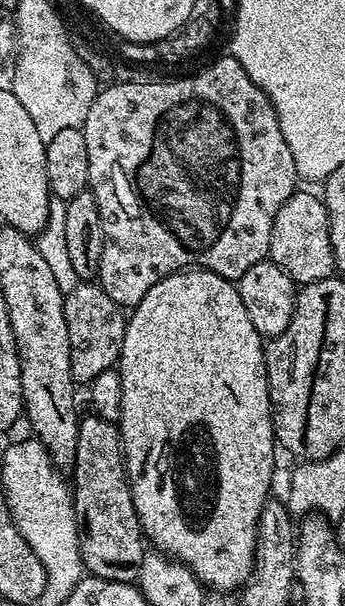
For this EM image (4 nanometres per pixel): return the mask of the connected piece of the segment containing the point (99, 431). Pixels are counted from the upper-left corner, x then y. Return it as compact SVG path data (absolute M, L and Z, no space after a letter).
M97 416L79 421L73 474L72 497L74 513L80 516L78 547L83 567L95 578L137 583L148 546L132 500L122 457L122 436L115 423Z

